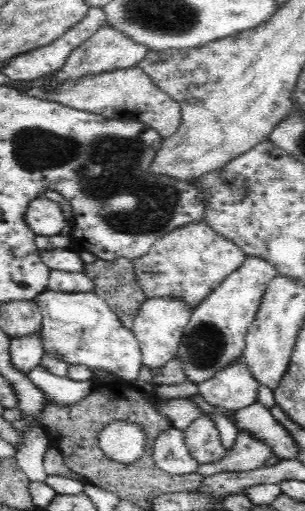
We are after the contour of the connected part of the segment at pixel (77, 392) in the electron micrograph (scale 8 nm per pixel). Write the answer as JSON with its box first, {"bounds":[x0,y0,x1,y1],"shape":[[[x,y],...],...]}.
{"bounds":[28,366,96,406],"shape":[[[35,366],[28,374],[30,380],[40,388],[47,399],[47,404],[56,404],[57,406],[74,406],[96,386],[94,379],[87,381],[75,381],[70,377],[56,376],[44,366]]]}

